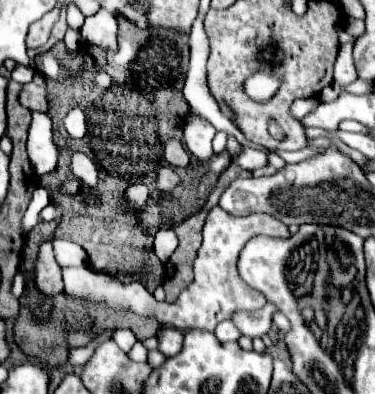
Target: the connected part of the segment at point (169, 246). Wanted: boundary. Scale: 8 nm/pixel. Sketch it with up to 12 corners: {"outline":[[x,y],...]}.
{"outline":[[158,230],[154,252],[162,262],[168,262],[178,248],[174,230]]}

